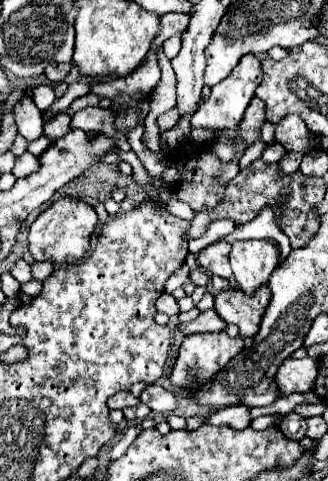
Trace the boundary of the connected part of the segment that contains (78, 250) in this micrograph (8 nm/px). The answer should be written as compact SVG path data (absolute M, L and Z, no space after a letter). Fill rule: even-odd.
M63 196L55 200L29 228L29 252L35 260L73 264L89 250L89 238L97 226L99 218L91 204L79 198Z

